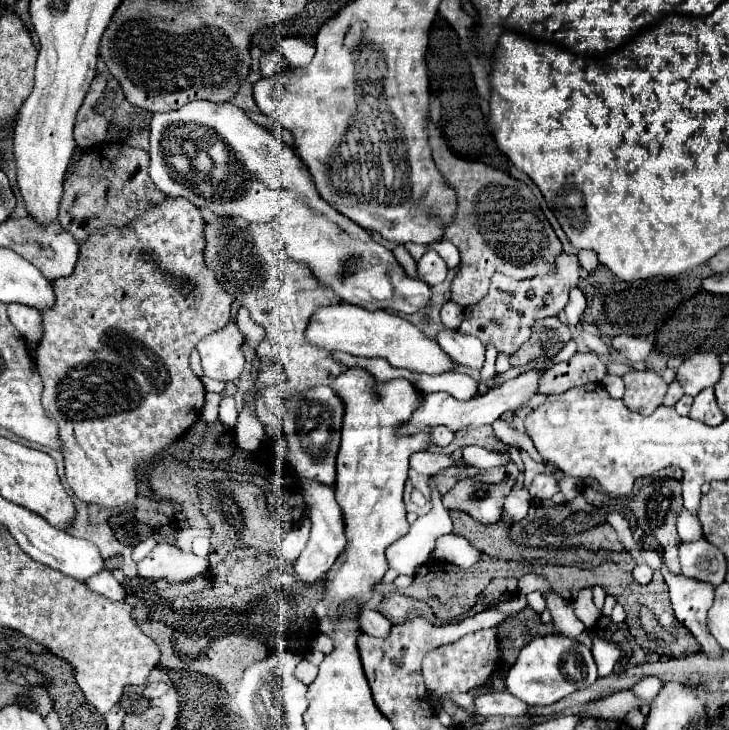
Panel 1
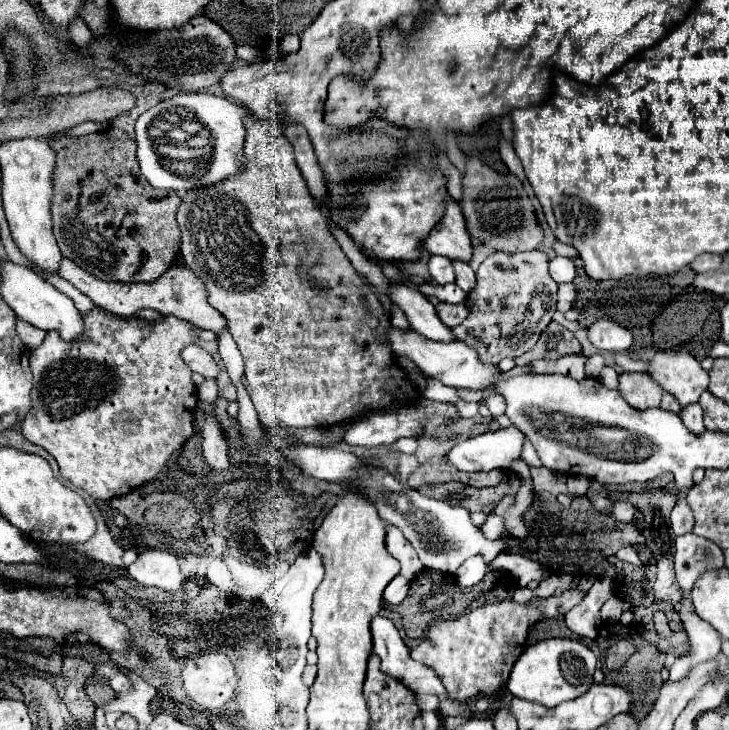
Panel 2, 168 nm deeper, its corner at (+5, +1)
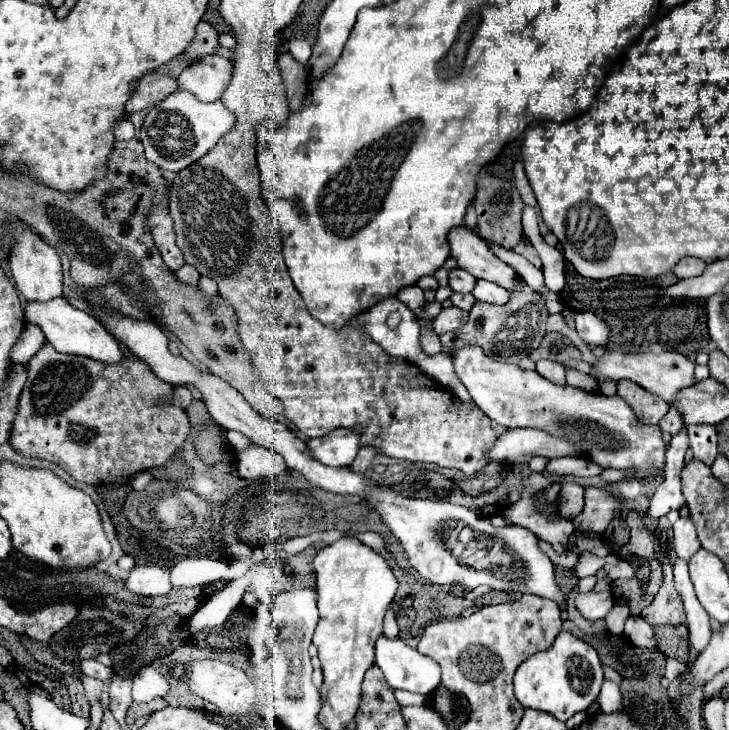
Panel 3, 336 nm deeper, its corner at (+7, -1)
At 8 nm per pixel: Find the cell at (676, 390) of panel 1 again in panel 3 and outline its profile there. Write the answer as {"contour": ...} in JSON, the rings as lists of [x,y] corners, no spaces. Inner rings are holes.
{"contour":[[[672,406],[670,410],[668,410],[668,414],[660,420],[660,428],[662,428],[662,432],[664,434],[676,434],[678,430],[680,430],[680,424],[682,424],[682,420],[680,420],[680,414],[676,412],[676,408]]]}

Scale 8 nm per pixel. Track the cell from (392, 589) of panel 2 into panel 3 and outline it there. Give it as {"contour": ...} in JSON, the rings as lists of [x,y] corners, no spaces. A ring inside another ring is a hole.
{"contour":[[[394,602],[388,604],[386,616],[384,616],[384,634],[386,636],[398,636],[398,624],[396,624],[396,618],[394,618]]]}

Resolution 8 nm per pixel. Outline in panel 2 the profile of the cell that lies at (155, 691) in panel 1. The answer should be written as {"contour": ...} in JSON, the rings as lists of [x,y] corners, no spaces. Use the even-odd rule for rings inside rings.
{"contour":[[[118,672],[116,676],[112,676],[112,678],[108,680],[108,684],[110,684],[110,688],[116,690],[116,692],[124,692],[124,690],[130,688],[130,680],[128,680],[126,674],[122,674],[122,672]]]}

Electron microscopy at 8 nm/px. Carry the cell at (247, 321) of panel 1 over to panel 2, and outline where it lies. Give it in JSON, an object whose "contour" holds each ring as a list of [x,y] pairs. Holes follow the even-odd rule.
{"contour":[[[64,258],[62,264],[60,264],[60,276],[66,278],[68,282],[72,282],[96,306],[100,306],[104,310],[110,310],[114,314],[130,316],[130,314],[136,314],[142,308],[154,308],[154,310],[160,310],[164,314],[176,316],[180,320],[186,320],[186,322],[190,322],[190,324],[194,324],[198,328],[212,330],[214,334],[218,334],[220,330],[228,328],[226,320],[222,318],[222,314],[218,314],[208,304],[206,288],[202,286],[202,282],[198,282],[196,274],[190,268],[186,268],[186,266],[172,266],[172,268],[166,270],[166,274],[162,274],[162,278],[158,278],[150,286],[142,286],[142,284],[122,284],[122,282],[102,282],[102,280],[96,280],[92,274],[88,274],[86,270],[76,266],[68,258]]]}

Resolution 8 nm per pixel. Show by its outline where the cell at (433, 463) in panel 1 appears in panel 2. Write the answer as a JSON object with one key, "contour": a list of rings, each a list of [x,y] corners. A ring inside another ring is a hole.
{"contour":[[[500,428],[496,432],[488,430],[476,438],[458,442],[448,452],[450,464],[464,472],[488,472],[488,470],[508,470],[512,462],[520,460],[526,436],[516,428]]]}

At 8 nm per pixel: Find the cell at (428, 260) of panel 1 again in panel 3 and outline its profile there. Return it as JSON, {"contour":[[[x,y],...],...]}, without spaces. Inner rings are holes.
{"contour":[[[454,268],[450,270],[450,288],[456,290],[456,292],[470,292],[474,288],[474,282],[476,278],[460,268]]]}

